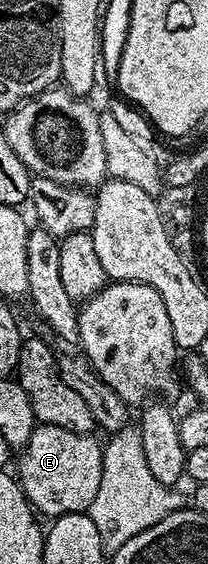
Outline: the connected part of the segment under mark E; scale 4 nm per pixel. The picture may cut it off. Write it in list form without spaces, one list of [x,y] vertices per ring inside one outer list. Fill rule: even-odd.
[[[48,423],[35,426],[29,441],[18,452],[17,482],[40,516],[78,515],[93,505],[93,497],[97,497],[97,489],[101,486],[103,468],[103,447],[95,437]]]

